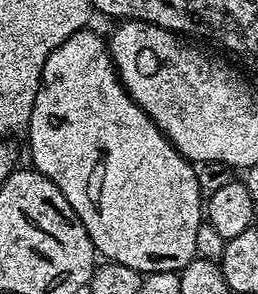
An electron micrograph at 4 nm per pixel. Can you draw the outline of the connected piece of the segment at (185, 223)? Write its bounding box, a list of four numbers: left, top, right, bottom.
[28,27,204,275]

